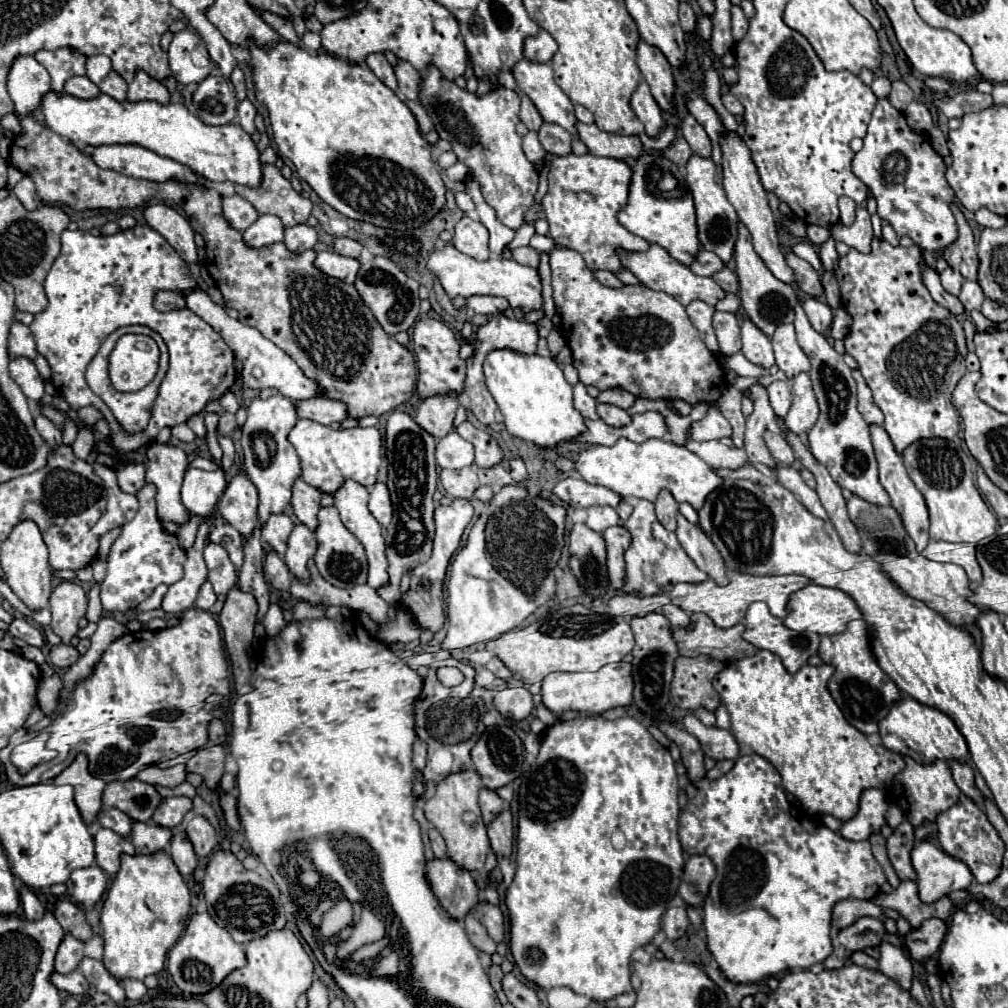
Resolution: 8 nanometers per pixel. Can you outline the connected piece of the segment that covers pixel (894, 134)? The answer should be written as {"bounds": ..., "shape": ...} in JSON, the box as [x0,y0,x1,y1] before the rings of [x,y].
{"bounds":[851,99,957,251],"shape":[[[887,99],[877,101],[871,121],[867,125],[867,135],[863,137],[863,149],[853,155],[851,169],[855,177],[861,179],[867,185],[869,193],[877,199],[877,215],[895,229],[897,239],[909,237],[925,251],[943,251],[947,245],[951,245],[957,239],[957,225],[951,211],[955,193],[947,183],[943,157],[933,151],[927,135],[909,129],[905,115],[893,109],[893,105]]]}

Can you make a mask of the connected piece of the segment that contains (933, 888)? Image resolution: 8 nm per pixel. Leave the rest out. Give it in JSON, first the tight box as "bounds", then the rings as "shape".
{"bounds":[911,841,973,903],"shape":[[[921,841],[913,849],[911,861],[917,871],[919,897],[925,903],[933,903],[951,891],[967,889],[973,881],[971,869],[961,859],[951,857],[929,841]]]}

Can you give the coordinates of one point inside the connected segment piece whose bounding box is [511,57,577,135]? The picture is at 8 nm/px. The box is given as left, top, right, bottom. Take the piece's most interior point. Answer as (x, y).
(536, 80)

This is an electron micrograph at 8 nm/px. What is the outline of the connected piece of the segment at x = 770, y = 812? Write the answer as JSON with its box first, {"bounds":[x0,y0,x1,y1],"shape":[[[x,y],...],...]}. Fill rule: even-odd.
{"bounds":[679,755,885,983],"shape":[[[741,755],[737,759],[735,767],[727,775],[723,775],[715,781],[711,781],[711,779],[693,781],[687,785],[685,791],[687,791],[687,807],[679,815],[679,839],[681,839],[681,845],[687,855],[709,855],[711,861],[715,863],[717,877],[711,883],[709,897],[705,899],[705,905],[703,905],[703,925],[707,931],[709,951],[713,953],[713,957],[719,963],[725,977],[729,977],[729,981],[737,981],[737,983],[757,983],[771,975],[783,973],[787,969],[809,969],[815,963],[823,963],[831,955],[833,905],[841,899],[873,899],[879,893],[879,887],[885,883],[885,873],[883,873],[881,865],[875,861],[869,841],[857,841],[857,843],[845,841],[839,833],[827,829],[825,825],[809,819],[805,813],[797,811],[785,797],[777,769],[759,755]]]}

